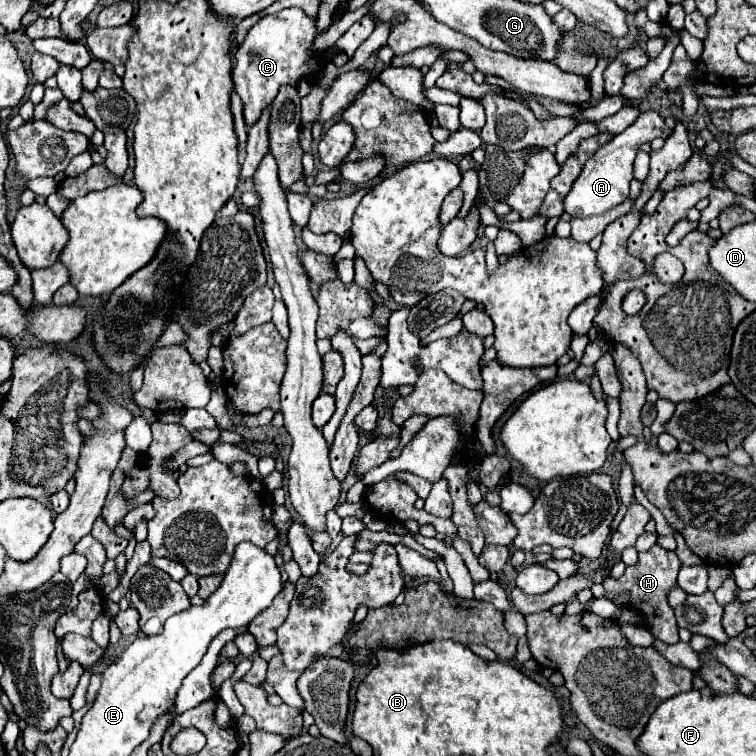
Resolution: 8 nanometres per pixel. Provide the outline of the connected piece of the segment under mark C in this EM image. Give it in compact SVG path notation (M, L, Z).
M291 7L283 9L275 15L263 17L245 37L245 41L235 51L235 67L233 67L233 83L243 101L243 117L245 125L251 127L261 111L277 97L277 91L283 83L297 85L301 77L313 79L313 69L317 59L321 61L321 53L313 53L311 45L317 37L317 25L305 11Z

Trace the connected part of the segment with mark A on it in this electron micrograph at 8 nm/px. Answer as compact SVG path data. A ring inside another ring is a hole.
M645 111L639 119L627 127L623 133L615 135L607 145L597 149L597 153L585 163L581 175L573 183L565 197L565 213L575 219L585 219L591 215L603 215L623 203L629 197L629 183L633 179L633 159L643 143L651 143L657 137L669 137L663 117L657 111Z

